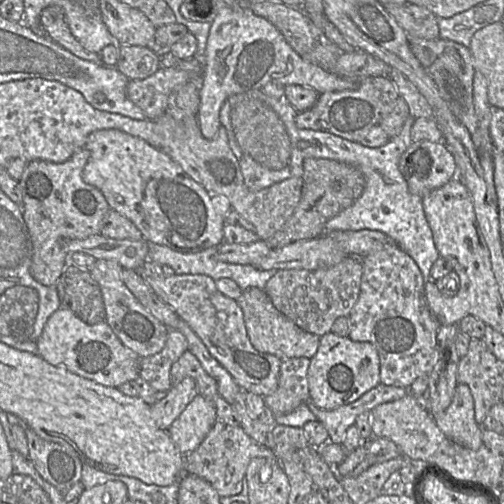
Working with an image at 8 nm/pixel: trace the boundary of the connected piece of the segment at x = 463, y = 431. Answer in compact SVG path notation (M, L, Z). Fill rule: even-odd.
M457 384L450 405L438 415L433 416L436 425L446 437L472 450L483 445L482 425L475 419L474 401L469 387L466 384Z

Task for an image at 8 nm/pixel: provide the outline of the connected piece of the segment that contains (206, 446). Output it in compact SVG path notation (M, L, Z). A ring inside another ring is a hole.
M216 420L201 444L184 454L183 470L209 482L220 497L228 497L243 490L247 467L253 458L259 457L278 461L271 449L257 443L241 426L231 426Z

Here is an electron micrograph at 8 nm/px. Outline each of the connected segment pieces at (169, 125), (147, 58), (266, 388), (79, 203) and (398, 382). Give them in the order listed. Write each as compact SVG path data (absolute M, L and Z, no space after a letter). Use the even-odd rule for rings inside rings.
M164 113L154 121L160 149L210 194L226 196L232 210L254 226L260 240L271 238L293 215L302 194L301 177L291 177L262 190L252 191L245 185L239 160L229 146L228 133L222 125L213 139L207 139L201 133L197 116L177 120Z
M123 44L116 67L130 80L144 79L158 71L161 57L150 47Z
M143 267L135 270L155 294L190 326L209 353L229 372L240 388L260 396L276 391L282 360L253 347L247 335L241 307L236 300L218 291L215 280L203 274L176 273L166 278L156 278Z
M81 148L70 159L62 163L53 163L44 160L29 161L21 177L17 180L21 192L23 217L32 238L31 274L44 285L56 285L63 270L70 263L70 254L63 250L62 239L81 239L100 234L104 218L111 209L102 192L83 180L82 173L89 160L89 156L89 150Z
M397 244L386 245L362 258L360 293L349 318L349 337L367 341L377 349L380 361L380 383L409 388L422 375L428 375L438 358L437 332L440 322L429 310L425 299L425 280L413 258Z

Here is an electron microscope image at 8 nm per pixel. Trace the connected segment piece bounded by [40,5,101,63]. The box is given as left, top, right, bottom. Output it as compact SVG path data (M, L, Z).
M54 5L43 9L40 14L40 25L48 37L76 56L101 63L98 53L86 50L72 35L61 7Z

